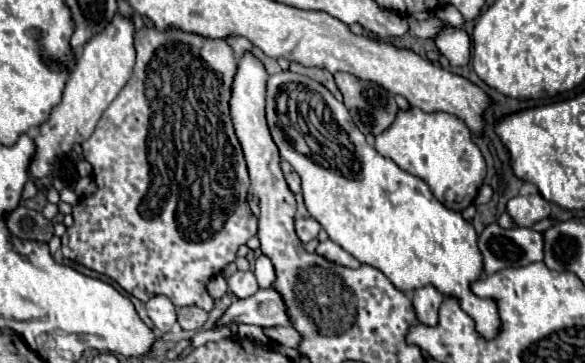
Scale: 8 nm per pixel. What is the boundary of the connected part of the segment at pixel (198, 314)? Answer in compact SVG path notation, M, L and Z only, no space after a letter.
M196 306L176 308L176 314L178 314L178 324L184 330L198 330L198 328L202 328L202 324L208 318L208 314L202 308L196 308Z

